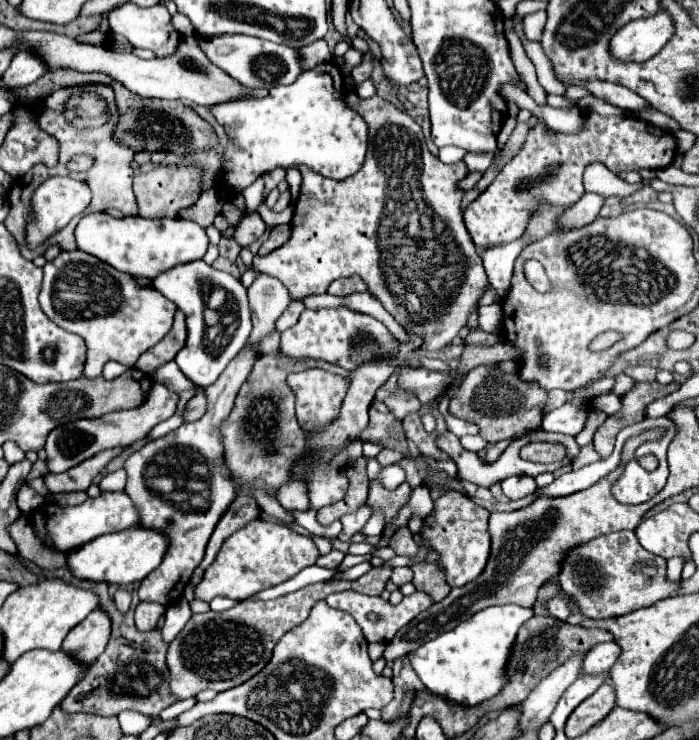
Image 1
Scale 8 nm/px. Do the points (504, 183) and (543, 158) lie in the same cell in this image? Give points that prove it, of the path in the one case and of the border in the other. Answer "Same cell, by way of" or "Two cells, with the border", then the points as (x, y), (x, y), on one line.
Same cell, by way of (533, 162)

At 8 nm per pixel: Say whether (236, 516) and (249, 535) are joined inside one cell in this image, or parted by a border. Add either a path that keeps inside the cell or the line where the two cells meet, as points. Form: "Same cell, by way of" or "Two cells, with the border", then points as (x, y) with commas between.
Two cells, with the border (196, 587), (203, 580), (207, 567), (215, 560), (225, 539), (233, 535), (233, 533), (240, 531), (251, 521), (259, 518)

